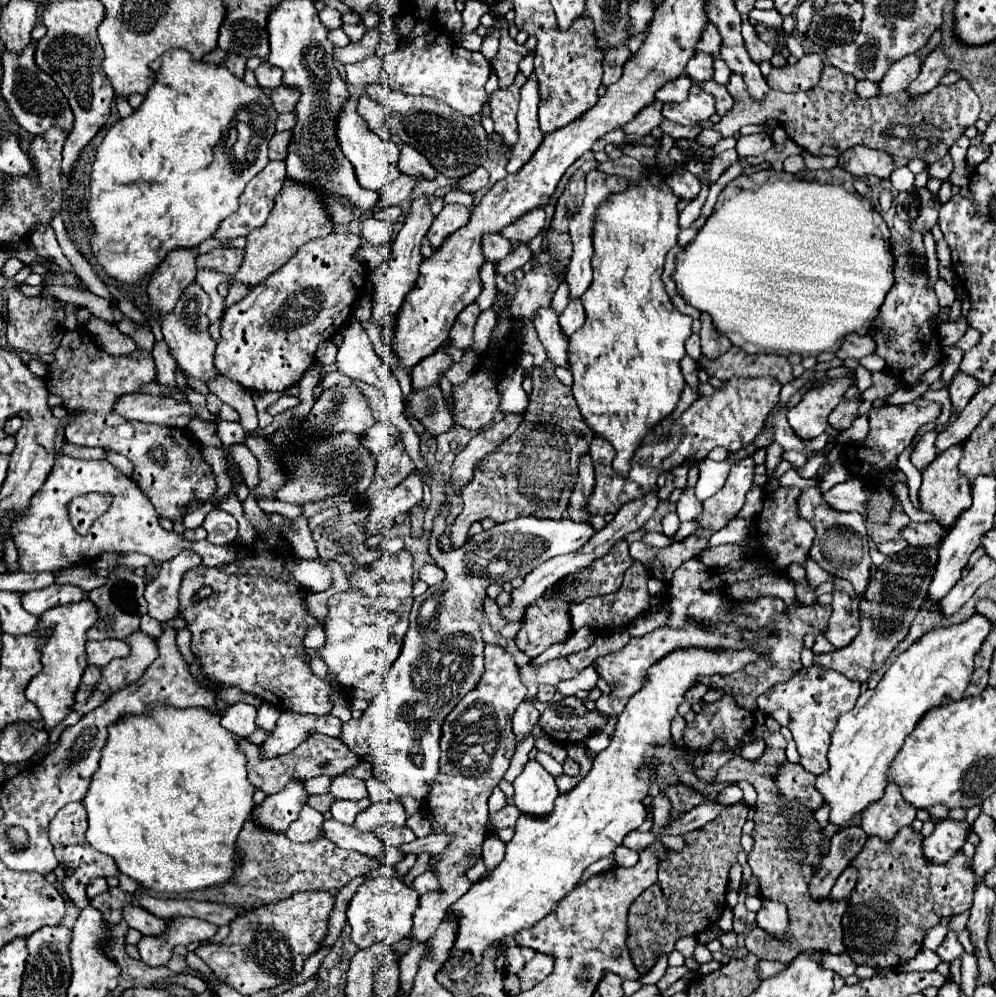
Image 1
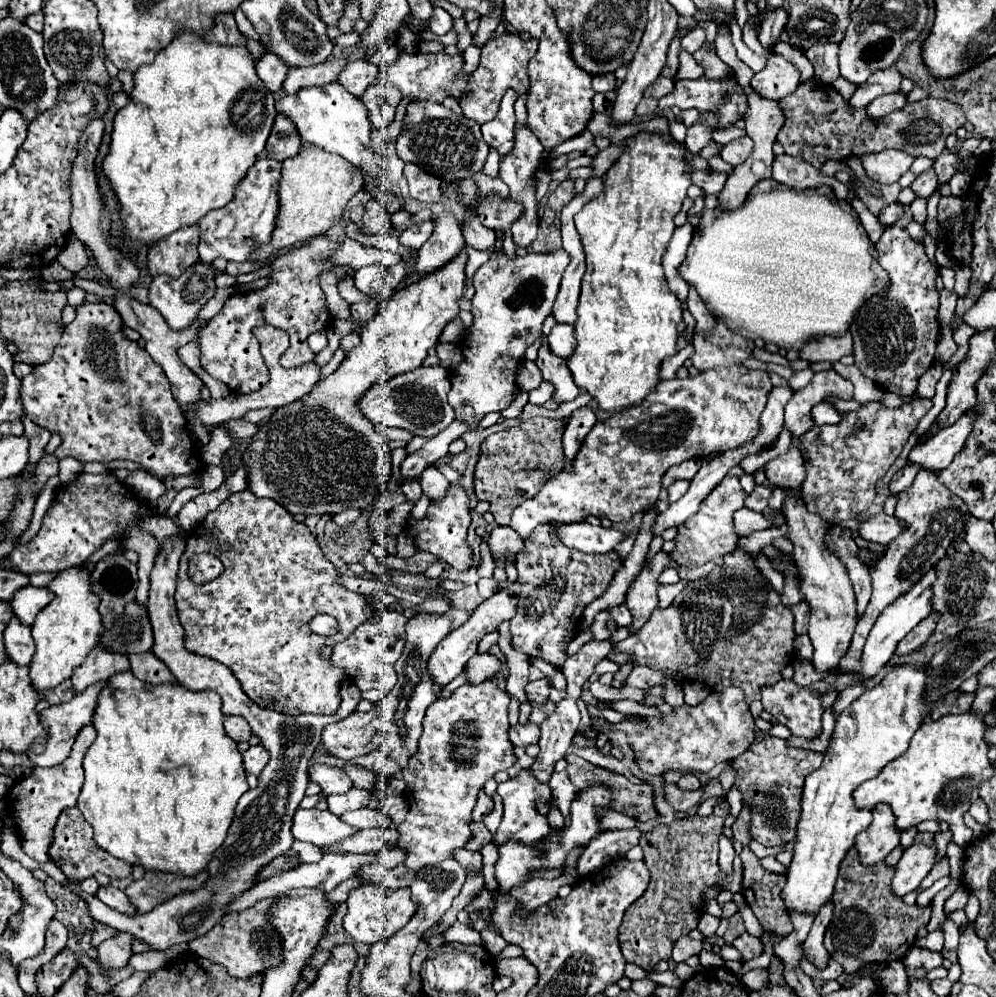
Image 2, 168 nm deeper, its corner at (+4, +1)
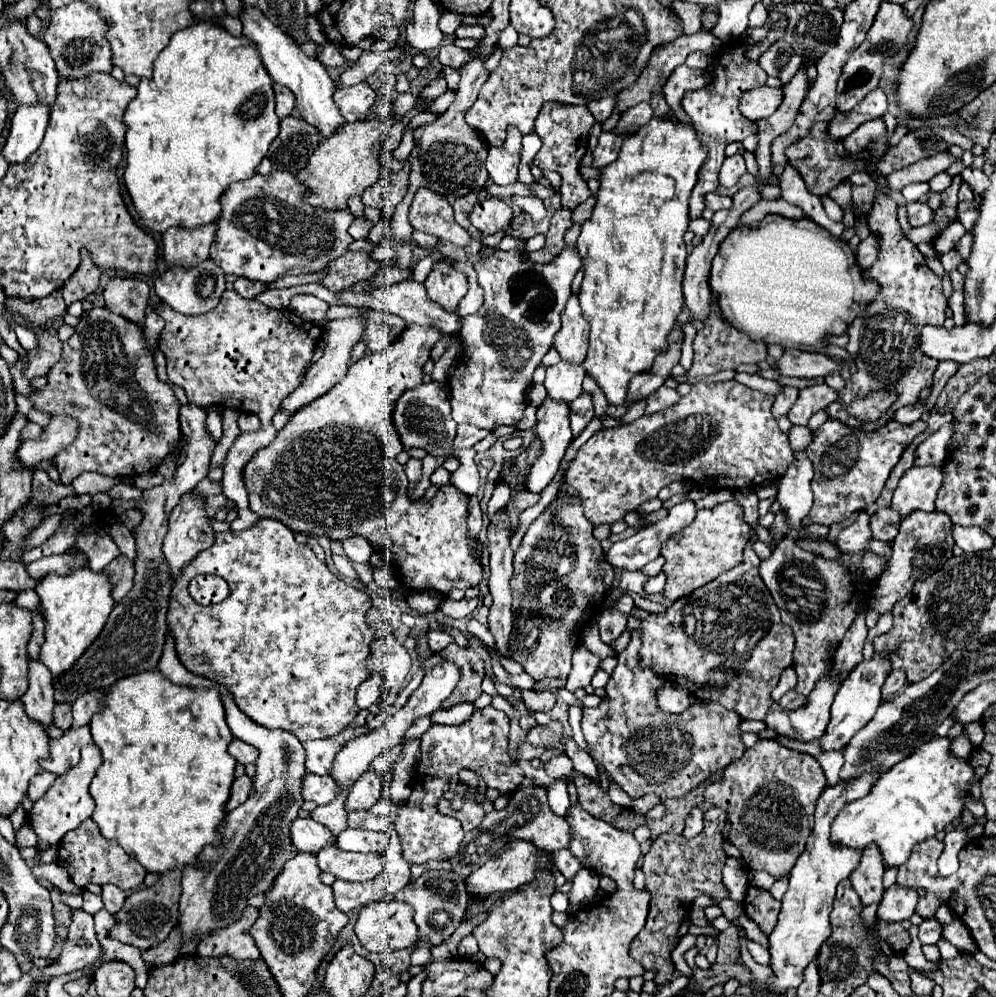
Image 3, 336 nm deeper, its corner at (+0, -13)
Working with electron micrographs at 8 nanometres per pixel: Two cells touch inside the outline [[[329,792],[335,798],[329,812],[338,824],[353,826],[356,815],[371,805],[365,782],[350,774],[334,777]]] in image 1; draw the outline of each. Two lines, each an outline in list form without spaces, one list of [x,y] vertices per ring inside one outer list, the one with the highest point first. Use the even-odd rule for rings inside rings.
[[[341,774],[334,777],[329,792],[335,800],[358,801],[368,798],[365,782],[350,774]]]
[[[364,798],[358,801],[351,800],[334,800],[330,807],[330,814],[338,824],[353,826],[356,815],[365,811],[371,805],[369,798]]]

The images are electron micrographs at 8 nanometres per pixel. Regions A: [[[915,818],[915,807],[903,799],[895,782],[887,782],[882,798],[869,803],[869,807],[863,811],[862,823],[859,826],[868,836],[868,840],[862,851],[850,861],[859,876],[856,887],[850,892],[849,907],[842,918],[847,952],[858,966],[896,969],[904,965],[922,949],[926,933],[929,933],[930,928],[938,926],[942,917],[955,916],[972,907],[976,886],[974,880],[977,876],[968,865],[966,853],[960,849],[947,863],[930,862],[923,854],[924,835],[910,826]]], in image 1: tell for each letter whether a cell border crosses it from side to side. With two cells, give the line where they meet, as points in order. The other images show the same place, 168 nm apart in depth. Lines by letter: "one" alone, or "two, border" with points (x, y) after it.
A: two, border (909, 826), (904, 826), (887, 841), (874, 835), (868, 836)

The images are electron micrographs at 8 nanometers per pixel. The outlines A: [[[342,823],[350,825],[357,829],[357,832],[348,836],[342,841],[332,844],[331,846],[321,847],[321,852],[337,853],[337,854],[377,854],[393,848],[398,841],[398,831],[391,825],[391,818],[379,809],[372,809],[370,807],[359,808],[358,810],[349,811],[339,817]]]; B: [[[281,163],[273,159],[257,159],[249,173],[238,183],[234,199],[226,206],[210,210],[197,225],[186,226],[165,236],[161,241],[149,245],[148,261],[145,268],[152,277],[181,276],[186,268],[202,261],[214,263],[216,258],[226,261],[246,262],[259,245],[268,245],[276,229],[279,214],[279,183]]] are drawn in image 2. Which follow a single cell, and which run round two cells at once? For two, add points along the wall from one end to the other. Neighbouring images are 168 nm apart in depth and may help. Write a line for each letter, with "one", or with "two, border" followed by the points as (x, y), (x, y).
A: two, border (391, 826), (374, 827), (357, 830)
B: two, border (197, 225), (200, 228), (197, 246), (199, 260)

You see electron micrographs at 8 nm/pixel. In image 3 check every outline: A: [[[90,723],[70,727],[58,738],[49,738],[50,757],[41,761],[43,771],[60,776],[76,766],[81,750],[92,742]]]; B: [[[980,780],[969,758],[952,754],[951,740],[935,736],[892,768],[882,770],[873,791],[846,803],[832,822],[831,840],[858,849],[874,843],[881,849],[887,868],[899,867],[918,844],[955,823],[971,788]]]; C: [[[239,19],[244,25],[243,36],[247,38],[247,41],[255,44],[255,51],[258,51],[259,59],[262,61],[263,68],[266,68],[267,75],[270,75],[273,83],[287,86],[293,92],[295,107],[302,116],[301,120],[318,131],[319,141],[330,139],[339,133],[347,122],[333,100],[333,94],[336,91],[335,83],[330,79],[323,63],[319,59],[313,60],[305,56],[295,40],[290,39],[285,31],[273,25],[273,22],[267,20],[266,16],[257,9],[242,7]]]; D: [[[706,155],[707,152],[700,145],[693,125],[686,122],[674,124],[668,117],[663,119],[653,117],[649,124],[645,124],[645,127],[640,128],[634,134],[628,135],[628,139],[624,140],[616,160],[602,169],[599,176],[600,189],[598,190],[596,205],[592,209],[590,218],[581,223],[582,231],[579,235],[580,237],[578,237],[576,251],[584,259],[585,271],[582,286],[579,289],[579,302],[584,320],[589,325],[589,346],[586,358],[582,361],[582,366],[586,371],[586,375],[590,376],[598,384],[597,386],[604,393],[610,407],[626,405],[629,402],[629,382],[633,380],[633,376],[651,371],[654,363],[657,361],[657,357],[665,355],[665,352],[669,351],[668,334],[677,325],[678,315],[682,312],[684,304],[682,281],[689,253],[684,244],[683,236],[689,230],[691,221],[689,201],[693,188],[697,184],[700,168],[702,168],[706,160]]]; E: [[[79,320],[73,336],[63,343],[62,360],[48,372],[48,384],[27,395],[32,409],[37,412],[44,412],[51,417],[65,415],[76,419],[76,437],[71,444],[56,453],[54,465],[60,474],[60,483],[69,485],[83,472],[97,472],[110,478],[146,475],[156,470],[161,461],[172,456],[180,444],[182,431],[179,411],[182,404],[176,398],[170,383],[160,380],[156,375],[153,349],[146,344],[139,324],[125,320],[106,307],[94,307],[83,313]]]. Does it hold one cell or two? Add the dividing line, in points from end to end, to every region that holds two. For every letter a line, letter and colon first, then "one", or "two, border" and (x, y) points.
A: one
B: one
C: one
D: one
E: one

